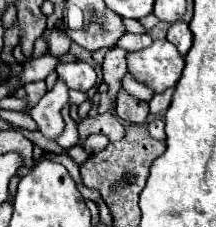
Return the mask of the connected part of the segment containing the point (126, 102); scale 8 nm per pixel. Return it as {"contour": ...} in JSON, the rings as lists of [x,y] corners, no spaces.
{"contour":[[[122,88],[116,96],[116,103],[118,105],[116,105],[115,111],[120,119],[130,121],[130,123],[146,123],[146,117],[150,113],[148,103],[128,97],[128,94]]]}

